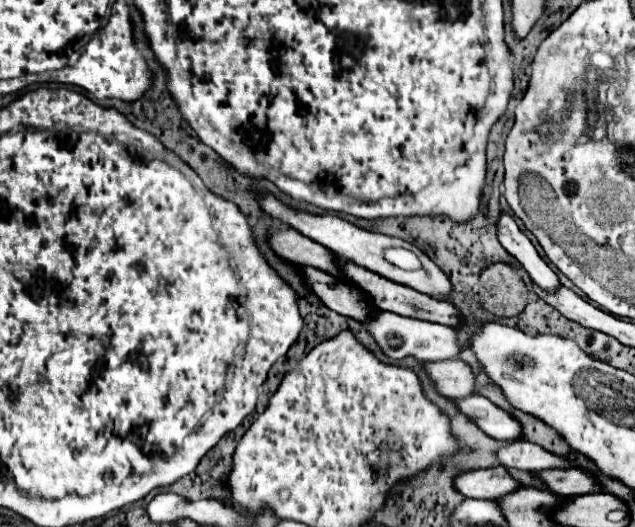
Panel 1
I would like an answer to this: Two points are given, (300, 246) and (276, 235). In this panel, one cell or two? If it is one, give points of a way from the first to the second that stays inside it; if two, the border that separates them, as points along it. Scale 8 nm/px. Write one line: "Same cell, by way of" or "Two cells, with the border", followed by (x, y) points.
Same cell, by way of (290, 239)

